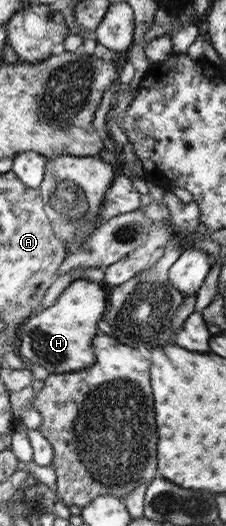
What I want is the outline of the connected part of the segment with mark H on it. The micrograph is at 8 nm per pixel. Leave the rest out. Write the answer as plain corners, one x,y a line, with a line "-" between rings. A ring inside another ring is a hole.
82,277
71,282
53,305
19,325
16,336
19,340
18,354
27,365
41,365
50,373
67,373
91,367
96,362
92,343
99,333
98,321
108,309
105,294
103,286
97,285
97,282
83,281

